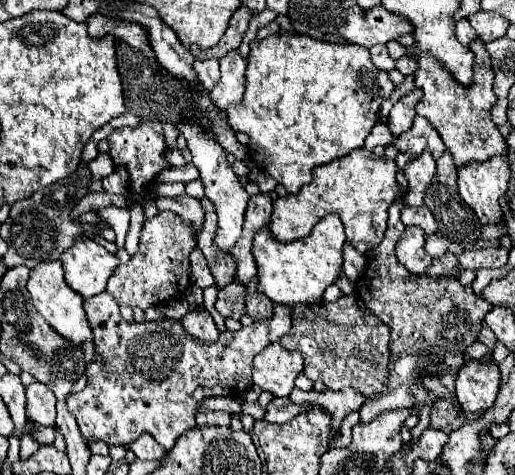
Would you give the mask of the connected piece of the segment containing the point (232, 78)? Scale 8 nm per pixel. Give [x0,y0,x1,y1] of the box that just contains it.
[210,51,246,111]

